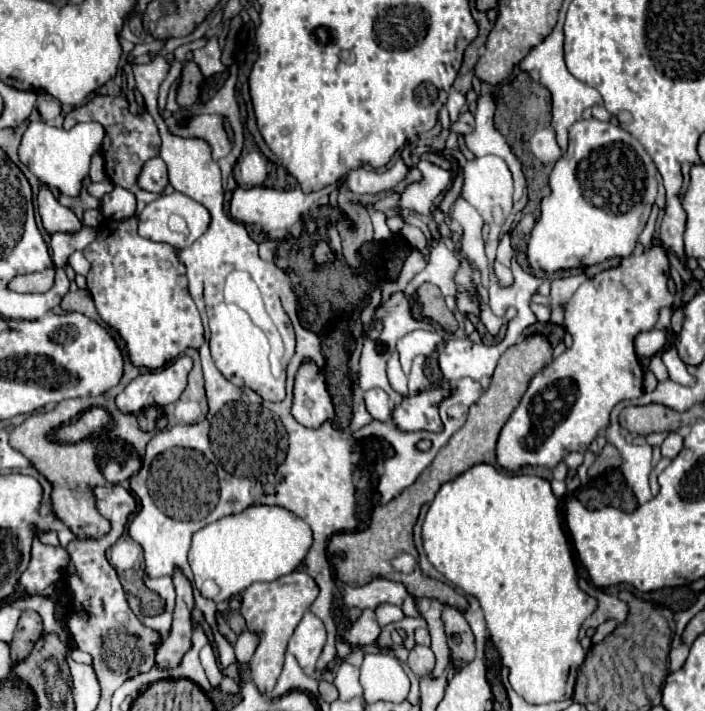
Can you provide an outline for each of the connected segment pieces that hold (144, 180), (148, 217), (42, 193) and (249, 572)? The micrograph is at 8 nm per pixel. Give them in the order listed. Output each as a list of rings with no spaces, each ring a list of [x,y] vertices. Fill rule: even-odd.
[[[154,156],[150,158],[142,172],[140,172],[140,178],[138,178],[138,186],[148,190],[148,192],[162,192],[164,186],[168,184],[168,170],[164,166],[164,160],[160,156]]]
[[[172,192],[172,194],[160,194],[154,202],[150,202],[150,204],[140,212],[140,216],[138,216],[138,232],[140,232],[140,236],[144,236],[144,238],[156,240],[156,242],[168,242],[168,244],[172,244],[174,248],[182,250],[182,248],[190,246],[196,238],[200,238],[200,236],[208,230],[210,220],[212,220],[212,218],[210,218],[210,212],[208,212],[200,202],[188,198],[186,194]],[[174,214],[180,216],[180,218],[186,222],[186,232],[178,232],[178,230],[174,230],[174,228],[168,226],[170,216],[174,216]]]
[[[40,184],[40,190],[38,190],[38,212],[42,218],[42,226],[50,234],[58,230],[76,232],[82,228],[82,222],[76,218],[76,214],[70,208],[62,206],[46,184]]]
[[[254,504],[254,506],[248,506],[246,510],[242,510],[240,514],[224,516],[216,522],[204,526],[202,530],[198,530],[192,536],[192,548],[188,552],[188,562],[194,572],[196,588],[218,604],[232,596],[238,596],[242,590],[246,590],[254,582],[272,582],[280,576],[294,572],[302,564],[312,542],[314,542],[312,528],[302,518],[298,518],[294,512],[290,512],[282,506]]]

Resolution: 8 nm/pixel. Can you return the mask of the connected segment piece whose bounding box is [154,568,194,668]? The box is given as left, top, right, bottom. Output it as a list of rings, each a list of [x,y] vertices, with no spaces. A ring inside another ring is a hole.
[[[174,568],[172,582],[176,588],[176,608],[172,614],[172,628],[166,636],[160,636],[160,642],[156,644],[156,668],[172,668],[180,664],[180,658],[190,650],[190,634],[192,634],[192,622],[190,612],[194,608],[192,598],[192,586],[188,578]]]

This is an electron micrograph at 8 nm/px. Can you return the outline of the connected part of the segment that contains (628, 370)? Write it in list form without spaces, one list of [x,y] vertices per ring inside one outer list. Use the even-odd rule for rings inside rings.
[[[652,244],[648,250],[644,250],[644,254],[622,258],[616,268],[608,268],[592,276],[576,290],[576,294],[566,304],[566,316],[564,316],[564,326],[570,332],[574,344],[570,350],[554,358],[532,378],[518,408],[504,424],[496,446],[496,458],[502,468],[518,470],[526,464],[546,466],[550,470],[556,468],[568,452],[572,450],[584,452],[590,446],[590,442],[598,436],[598,432],[608,426],[610,412],[620,400],[638,398],[640,394],[644,394],[642,368],[634,352],[634,338],[640,332],[652,330],[658,320],[660,308],[670,306],[668,288],[666,288],[668,278],[670,278],[668,254],[662,246]]]

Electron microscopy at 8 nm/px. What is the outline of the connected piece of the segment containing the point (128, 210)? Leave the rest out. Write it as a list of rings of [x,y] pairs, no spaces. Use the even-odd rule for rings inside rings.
[[[114,186],[112,192],[104,194],[102,198],[104,202],[104,210],[102,214],[108,216],[108,218],[128,218],[128,216],[134,216],[134,208],[136,208],[136,198],[130,190],[122,188],[122,186]]]

